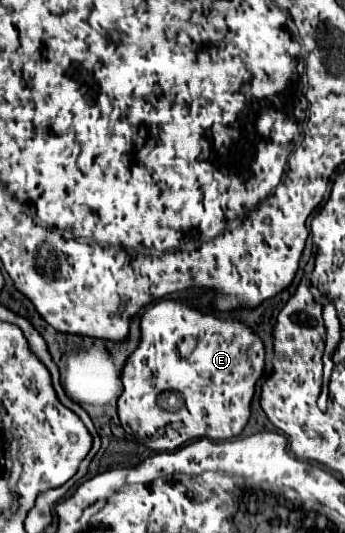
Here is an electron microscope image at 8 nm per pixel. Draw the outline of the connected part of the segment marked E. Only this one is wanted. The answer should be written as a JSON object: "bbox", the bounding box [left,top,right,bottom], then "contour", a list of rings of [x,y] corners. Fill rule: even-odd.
{"bbox":[118,300,264,452],"contour":[[[160,300],[158,304],[150,306],[142,314],[140,324],[142,342],[128,358],[122,372],[124,392],[118,400],[122,428],[134,434],[140,444],[158,452],[178,450],[188,440],[228,440],[238,436],[250,418],[254,386],[264,370],[262,340],[246,324],[216,320],[216,314],[212,312],[198,312],[196,308],[172,300]],[[188,340],[192,340],[192,346],[188,352],[182,352],[182,344]]]}

